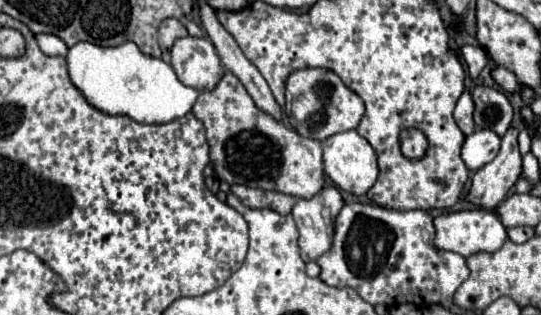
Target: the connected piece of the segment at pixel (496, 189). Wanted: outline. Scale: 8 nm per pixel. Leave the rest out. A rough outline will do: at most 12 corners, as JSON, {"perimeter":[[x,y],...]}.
{"perimeter":[[518,129],[474,173],[466,201],[488,211],[504,201],[522,173]]}

